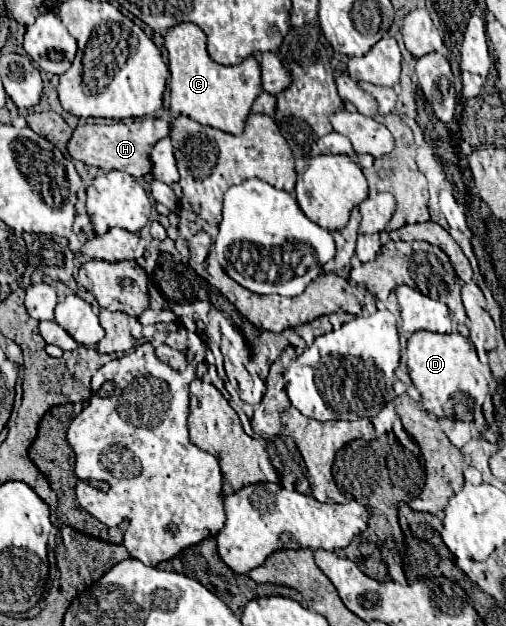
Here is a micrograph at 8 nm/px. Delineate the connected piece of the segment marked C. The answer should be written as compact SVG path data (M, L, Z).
M177 24L165 34L171 72L171 110L185 114L191 120L229 134L241 134L251 104L261 92L261 72L255 56L249 56L237 66L221 66L207 54L205 34L197 24Z

